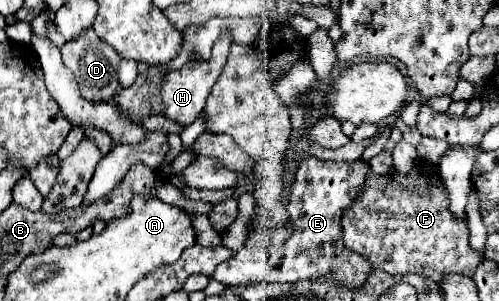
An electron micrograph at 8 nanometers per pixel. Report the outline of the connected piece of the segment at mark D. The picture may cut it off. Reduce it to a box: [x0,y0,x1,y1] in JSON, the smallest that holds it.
[62,28,122,102]

